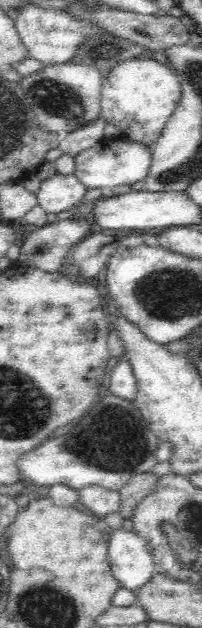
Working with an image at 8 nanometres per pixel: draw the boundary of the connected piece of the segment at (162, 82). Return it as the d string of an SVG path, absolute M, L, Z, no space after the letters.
M126 60L119 62L105 77L101 88L101 118L118 126L124 136L153 145L182 98L180 81L165 62Z

